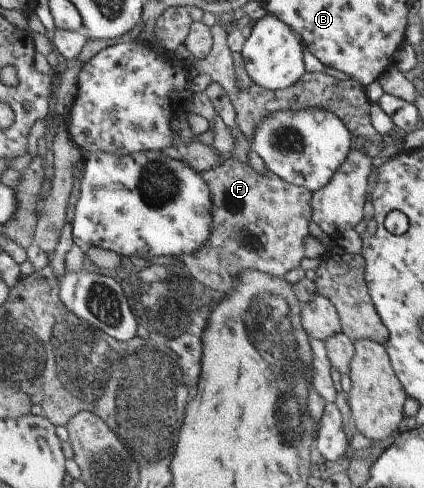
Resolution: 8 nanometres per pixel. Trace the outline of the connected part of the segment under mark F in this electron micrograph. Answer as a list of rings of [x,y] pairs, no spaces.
[[[229,157],[223,165],[205,171],[204,177],[210,184],[211,194],[214,197],[214,229],[203,249],[191,254],[172,257],[176,262],[184,263],[200,283],[224,294],[232,293],[235,281],[244,270],[260,270],[284,277],[292,269],[300,267],[300,263],[305,257],[306,241],[312,237],[309,234],[313,220],[312,191],[307,187],[288,183],[268,169],[265,176],[262,176],[260,173],[256,173],[252,167],[237,163],[236,160]]]

